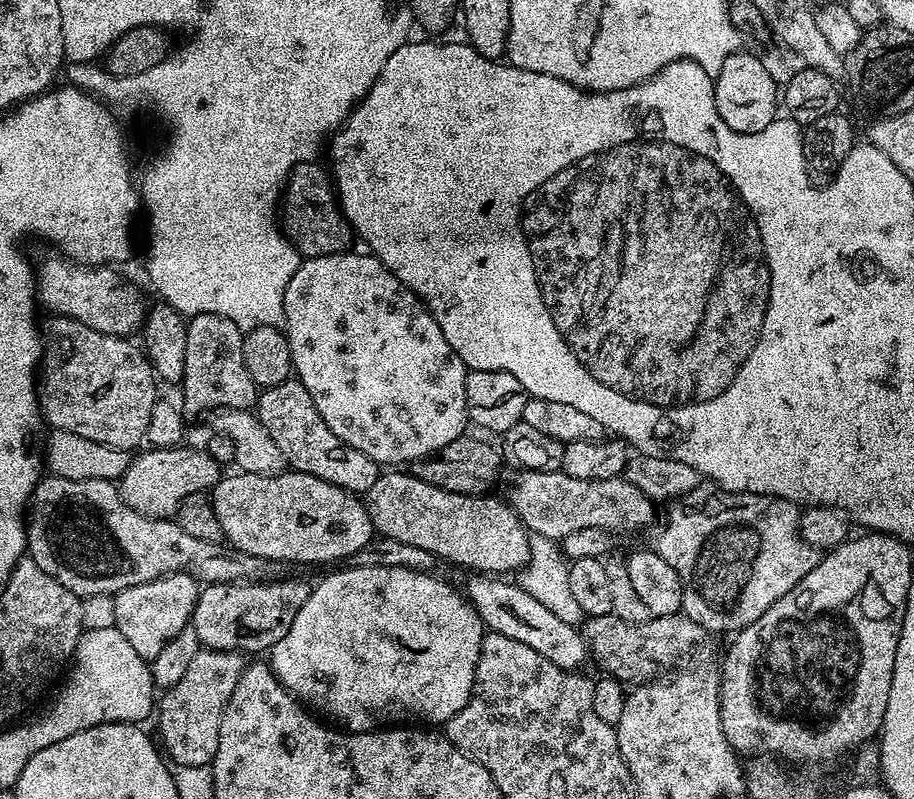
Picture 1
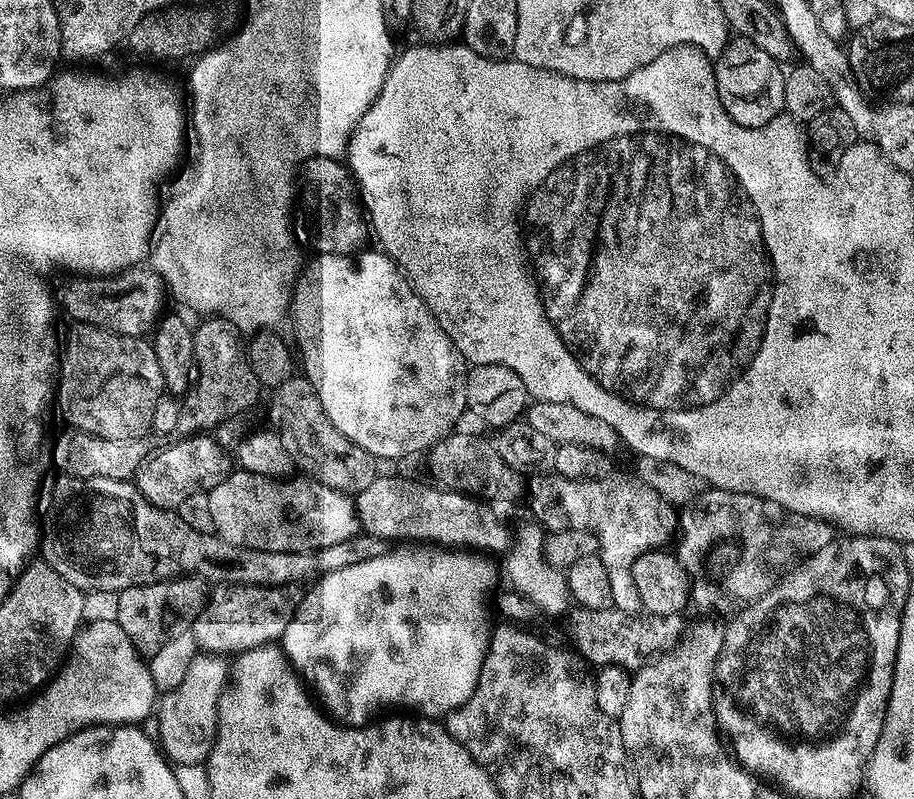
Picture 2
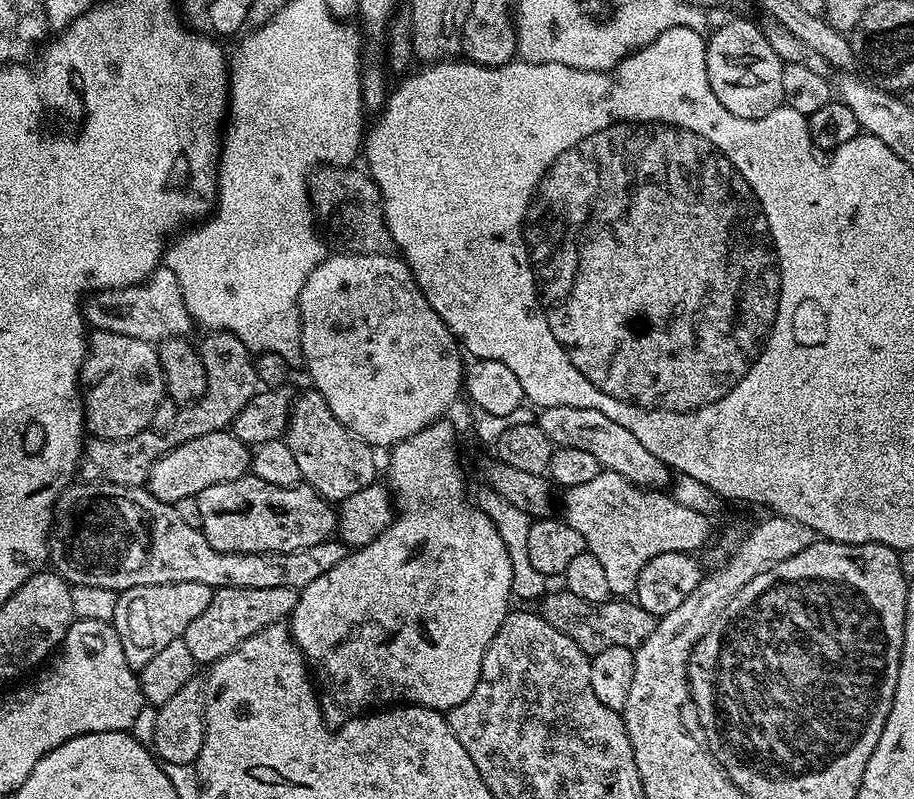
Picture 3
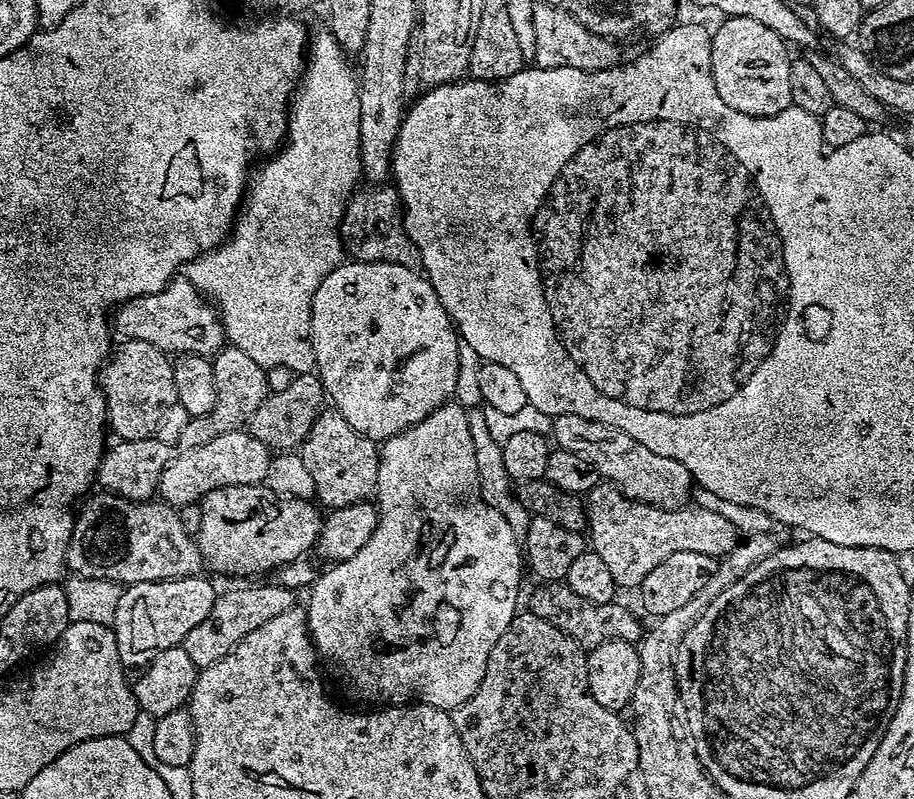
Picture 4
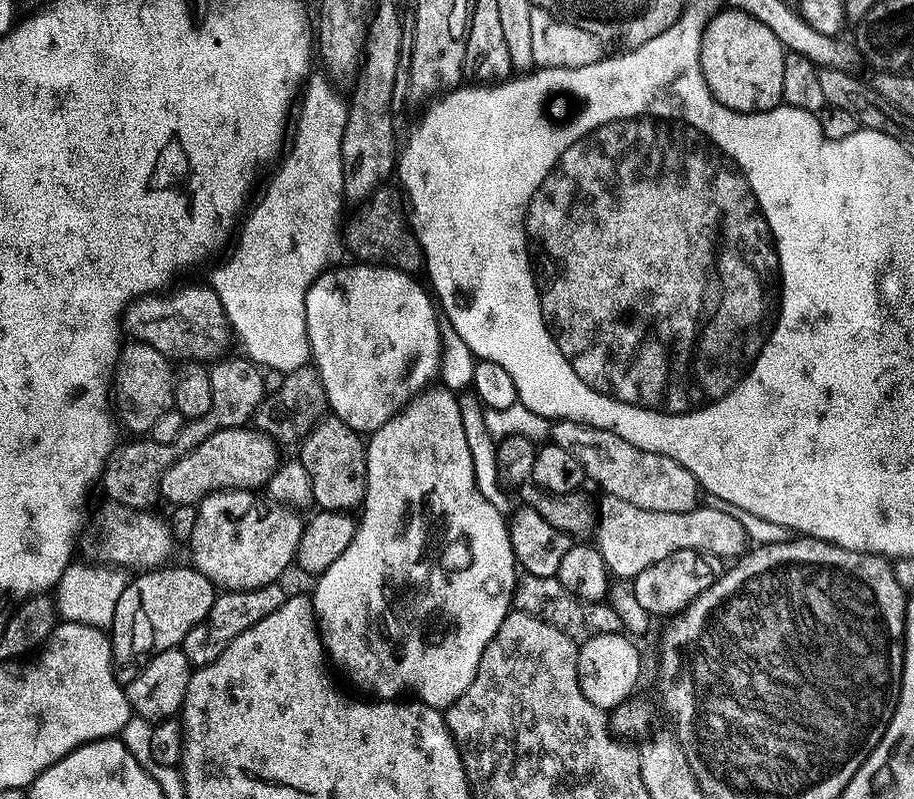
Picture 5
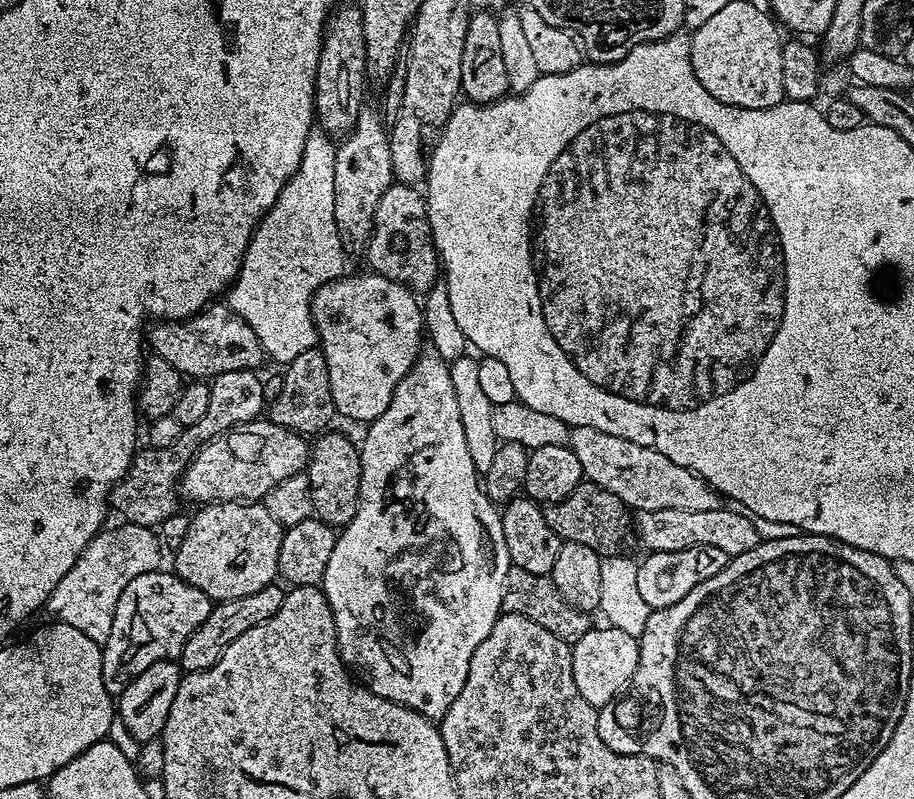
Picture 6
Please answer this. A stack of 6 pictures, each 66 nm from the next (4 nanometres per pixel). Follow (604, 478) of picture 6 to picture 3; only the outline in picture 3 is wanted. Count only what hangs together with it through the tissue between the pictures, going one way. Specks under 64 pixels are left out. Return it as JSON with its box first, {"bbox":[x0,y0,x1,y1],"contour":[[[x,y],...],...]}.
{"bbox":[538,406,669,490],"contour":[[[550,406],[539,409],[538,423],[542,434],[546,434],[546,438],[550,438],[557,448],[587,450],[598,458],[601,469],[622,474],[622,478],[637,484],[639,488],[664,490],[669,487],[668,465],[654,458],[654,454],[650,454],[650,450],[646,450],[646,446],[642,446],[642,442],[638,442],[630,430],[626,430],[626,426],[618,426],[618,422],[606,418],[606,414],[598,410],[586,410],[582,406]]]}

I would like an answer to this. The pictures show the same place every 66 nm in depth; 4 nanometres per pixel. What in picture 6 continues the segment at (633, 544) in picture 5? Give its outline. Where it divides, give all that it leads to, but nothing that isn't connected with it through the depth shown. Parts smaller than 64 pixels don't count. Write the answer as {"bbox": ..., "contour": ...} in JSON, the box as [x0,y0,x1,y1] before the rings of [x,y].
{"bbox":[634,506,761,558],"contour":[[[721,506],[718,510],[654,510],[642,512],[635,517],[634,532],[640,535],[648,552],[665,552],[666,550],[686,550],[687,548],[705,548],[718,546],[718,550],[726,550],[729,558],[738,554],[746,554],[746,550],[754,550],[761,542],[761,536],[754,526],[751,515],[732,506]]]}

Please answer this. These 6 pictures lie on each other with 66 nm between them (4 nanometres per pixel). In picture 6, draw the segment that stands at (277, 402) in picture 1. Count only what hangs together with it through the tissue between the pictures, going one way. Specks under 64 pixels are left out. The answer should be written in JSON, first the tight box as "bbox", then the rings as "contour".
{"bbox":[306,431,362,530],"contour":[[[325,431],[315,437],[316,444],[314,440],[310,448],[311,459],[306,475],[314,498],[315,519],[340,530],[352,521],[360,505],[362,462],[360,448],[352,445],[342,433],[332,431]]]}

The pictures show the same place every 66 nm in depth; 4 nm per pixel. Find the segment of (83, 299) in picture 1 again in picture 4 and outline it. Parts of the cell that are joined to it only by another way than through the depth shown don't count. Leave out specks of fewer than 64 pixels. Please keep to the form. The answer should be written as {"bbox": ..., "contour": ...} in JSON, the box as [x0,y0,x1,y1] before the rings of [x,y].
{"bbox":[114,278,226,358],"contour":[[[173,278],[157,292],[151,292],[145,296],[133,296],[131,300],[124,301],[115,309],[114,328],[115,331],[117,328],[121,332],[119,334],[121,337],[150,342],[150,346],[158,346],[158,350],[169,354],[185,352],[211,358],[226,344],[224,323],[220,320],[220,313],[186,278]]]}

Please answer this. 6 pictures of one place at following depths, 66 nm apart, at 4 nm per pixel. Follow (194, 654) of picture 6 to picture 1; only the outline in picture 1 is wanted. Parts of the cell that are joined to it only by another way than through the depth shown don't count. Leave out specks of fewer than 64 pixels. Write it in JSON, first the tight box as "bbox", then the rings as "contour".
{"bbox":[190,580,310,652],"contour":[[[266,580],[235,584],[204,584],[192,611],[190,627],[205,648],[219,652],[260,652],[270,650],[290,630],[302,602],[306,602],[310,584],[304,580]]]}

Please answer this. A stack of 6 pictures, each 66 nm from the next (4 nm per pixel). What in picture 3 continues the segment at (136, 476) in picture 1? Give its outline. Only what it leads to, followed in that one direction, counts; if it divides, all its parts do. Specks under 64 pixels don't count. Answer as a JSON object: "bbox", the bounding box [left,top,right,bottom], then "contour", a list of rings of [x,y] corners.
{"bbox":[147,431,250,504],"contour":[[[231,431],[202,434],[174,450],[170,450],[154,466],[148,475],[147,489],[162,502],[176,504],[182,498],[197,497],[206,486],[218,486],[218,482],[234,482],[249,475],[250,448]]]}

